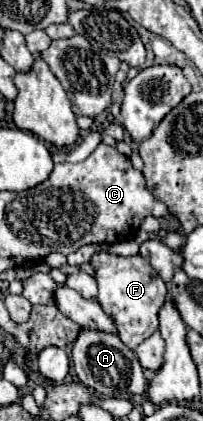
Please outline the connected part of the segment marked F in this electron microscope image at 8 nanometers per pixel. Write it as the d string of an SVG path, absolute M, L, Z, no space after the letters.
M101 250L91 258L91 266L95 270L95 280L99 286L97 302L101 304L103 312L113 318L119 338L129 348L135 348L159 328L159 312L167 302L167 286L163 278L149 264L149 260L139 254L117 256Z

